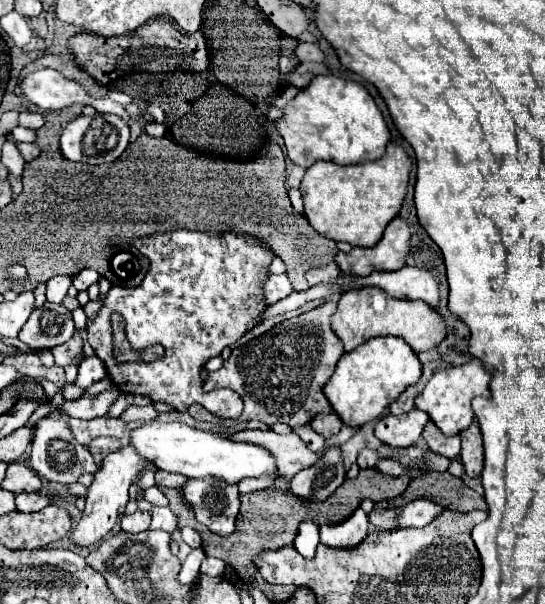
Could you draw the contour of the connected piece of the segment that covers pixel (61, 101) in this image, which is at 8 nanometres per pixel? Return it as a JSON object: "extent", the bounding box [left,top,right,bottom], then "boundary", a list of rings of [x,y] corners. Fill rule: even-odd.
{"extent":[22,68,132,126],"boundary":[[[42,68],[42,70],[30,72],[22,80],[22,96],[44,112],[62,110],[72,104],[82,104],[82,106],[92,106],[98,114],[116,114],[128,126],[132,126],[130,114],[126,112],[124,106],[112,100],[92,98],[80,82],[64,76],[60,70],[54,70],[54,68]]]}

